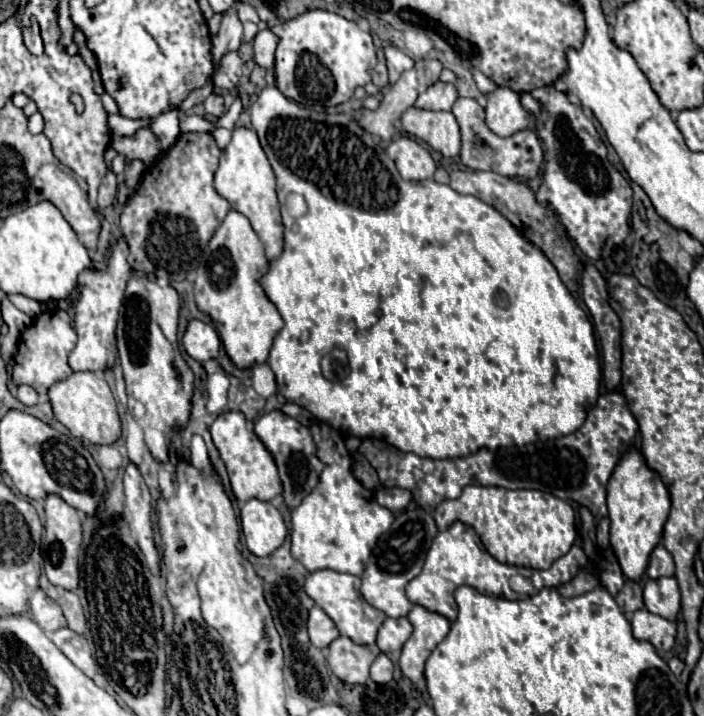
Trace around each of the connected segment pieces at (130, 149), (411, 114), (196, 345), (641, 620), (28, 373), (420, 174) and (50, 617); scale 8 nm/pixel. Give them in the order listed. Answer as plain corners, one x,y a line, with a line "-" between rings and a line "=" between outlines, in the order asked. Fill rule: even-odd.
139,128
133,136
113,136
111,148
127,160
145,162
145,166
151,166
161,156
159,142
149,128
=
409,108
401,116
401,128
427,142
445,158
455,158
461,148
459,124
451,112
431,112
=
191,320
183,334
183,346
191,358
203,362
203,360
217,358
221,340
211,324
205,324
201,320
=
637,610
631,620
633,636
637,640
651,642
657,650
671,650
675,642
675,622
651,614
649,610
=
63,310
43,312
33,320
33,324
21,334
19,338
19,352
15,356
13,368
11,368
11,380
15,386
27,384
41,394
41,398
47,396
47,390
57,382
65,380
65,376
71,376
73,370
69,368
69,352
75,348
77,334
73,330
71,316
=
399,136
387,146
387,156
397,164
403,180
427,180
433,178
435,162
431,154
413,138
=
37,590
31,600
29,600
29,610
33,612
33,620
45,630
45,632
55,632
57,628
63,628
65,616
55,600
51,600
43,590

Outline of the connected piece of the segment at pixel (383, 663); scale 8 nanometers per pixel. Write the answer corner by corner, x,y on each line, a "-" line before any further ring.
379,654
377,660
371,664
371,680
377,684
387,684
393,678
393,662
385,656

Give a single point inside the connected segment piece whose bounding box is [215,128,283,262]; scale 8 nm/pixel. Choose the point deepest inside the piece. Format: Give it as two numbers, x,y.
244,178

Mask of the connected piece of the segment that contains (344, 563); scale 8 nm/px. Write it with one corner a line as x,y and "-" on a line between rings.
315,422
311,434
319,450
317,456
325,462
325,470
317,488
291,512
291,556
301,562
307,572
329,568
361,576
373,544
377,544
379,536
389,530
393,514
387,508
381,508
377,500
373,500
373,492
365,490
353,476
351,454
345,448
343,438
339,438
331,426

